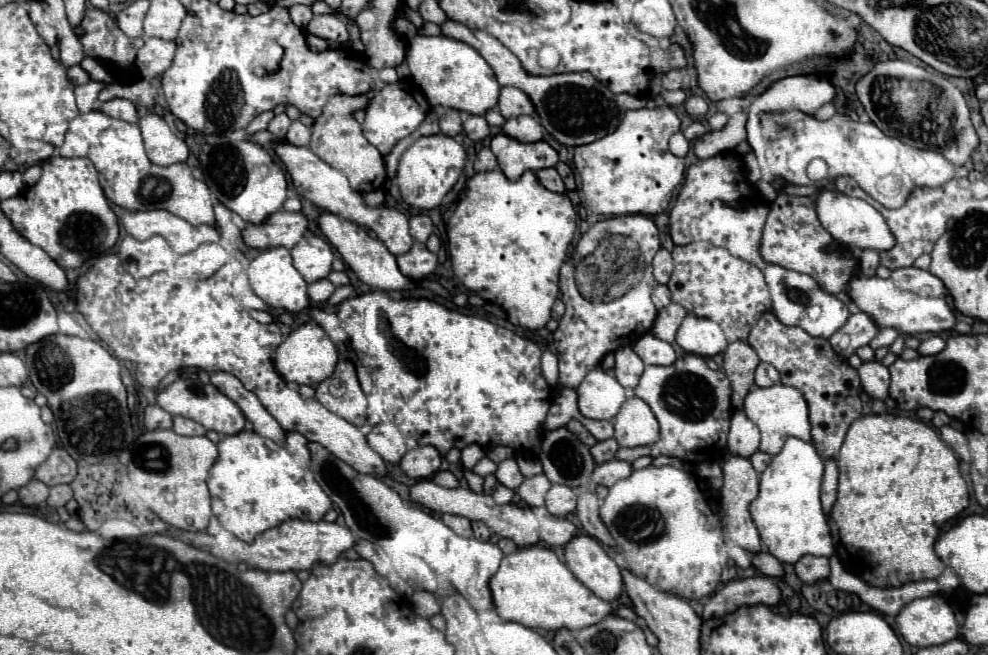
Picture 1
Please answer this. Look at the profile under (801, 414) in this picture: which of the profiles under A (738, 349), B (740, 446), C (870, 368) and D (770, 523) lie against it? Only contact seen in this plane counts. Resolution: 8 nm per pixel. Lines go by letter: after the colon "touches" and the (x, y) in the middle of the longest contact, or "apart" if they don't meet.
A: touches (745, 397)
B: touches (755, 425)
C: apart
D: touches (790, 437)

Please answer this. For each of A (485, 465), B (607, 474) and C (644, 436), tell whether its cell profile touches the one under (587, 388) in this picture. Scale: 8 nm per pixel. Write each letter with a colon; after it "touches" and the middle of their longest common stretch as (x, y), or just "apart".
A: apart
B: apart
C: touches (621, 406)

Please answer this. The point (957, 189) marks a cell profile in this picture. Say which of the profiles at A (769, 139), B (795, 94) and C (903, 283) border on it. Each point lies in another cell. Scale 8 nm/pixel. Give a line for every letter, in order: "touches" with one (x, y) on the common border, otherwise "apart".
A: touches (870, 195)
B: apart
C: touches (903, 266)

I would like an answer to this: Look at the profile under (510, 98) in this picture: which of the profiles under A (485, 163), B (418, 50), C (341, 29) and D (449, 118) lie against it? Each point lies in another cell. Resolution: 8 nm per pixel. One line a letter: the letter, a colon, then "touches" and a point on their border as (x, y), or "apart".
A: apart
B: touches (498, 96)
C: apart
D: apart

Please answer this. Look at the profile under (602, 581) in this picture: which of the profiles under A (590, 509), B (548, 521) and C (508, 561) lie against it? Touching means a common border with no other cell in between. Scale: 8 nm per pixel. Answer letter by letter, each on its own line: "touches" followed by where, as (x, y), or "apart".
A: touches (593, 537)
B: touches (569, 540)
C: touches (585, 585)

